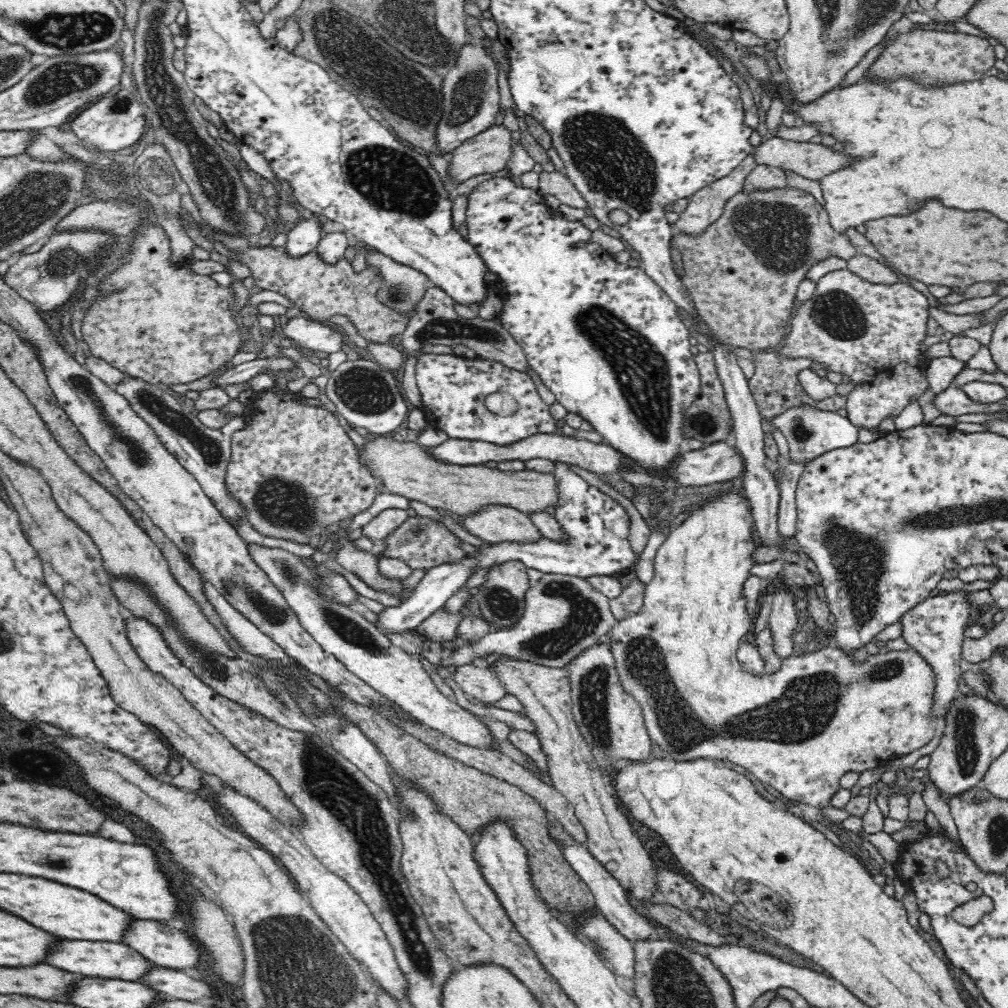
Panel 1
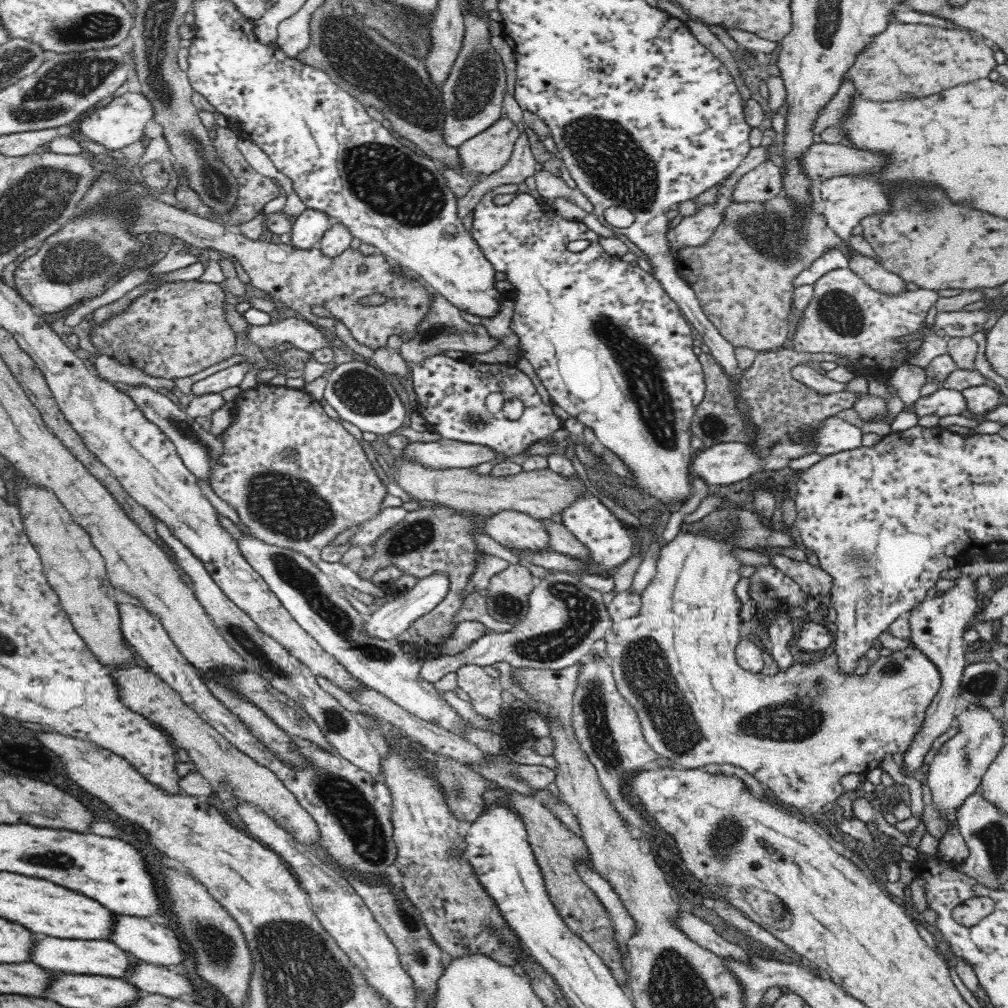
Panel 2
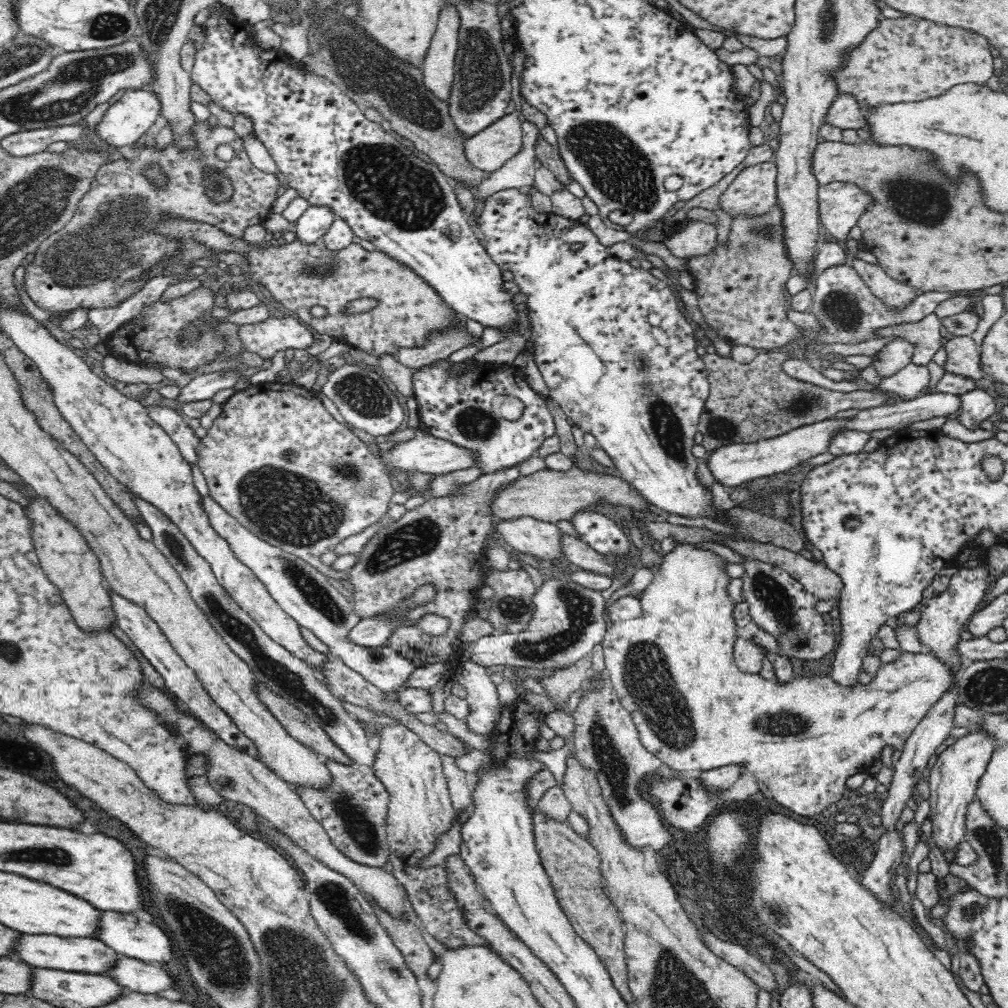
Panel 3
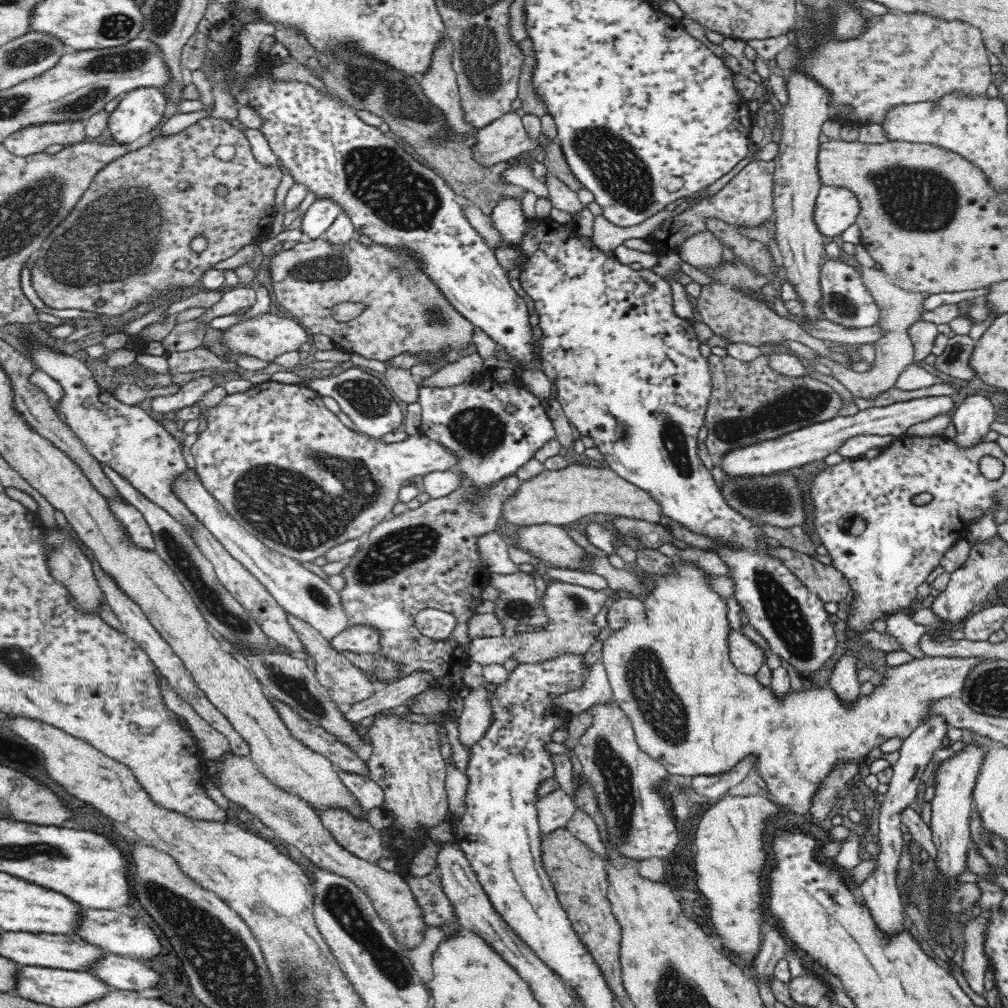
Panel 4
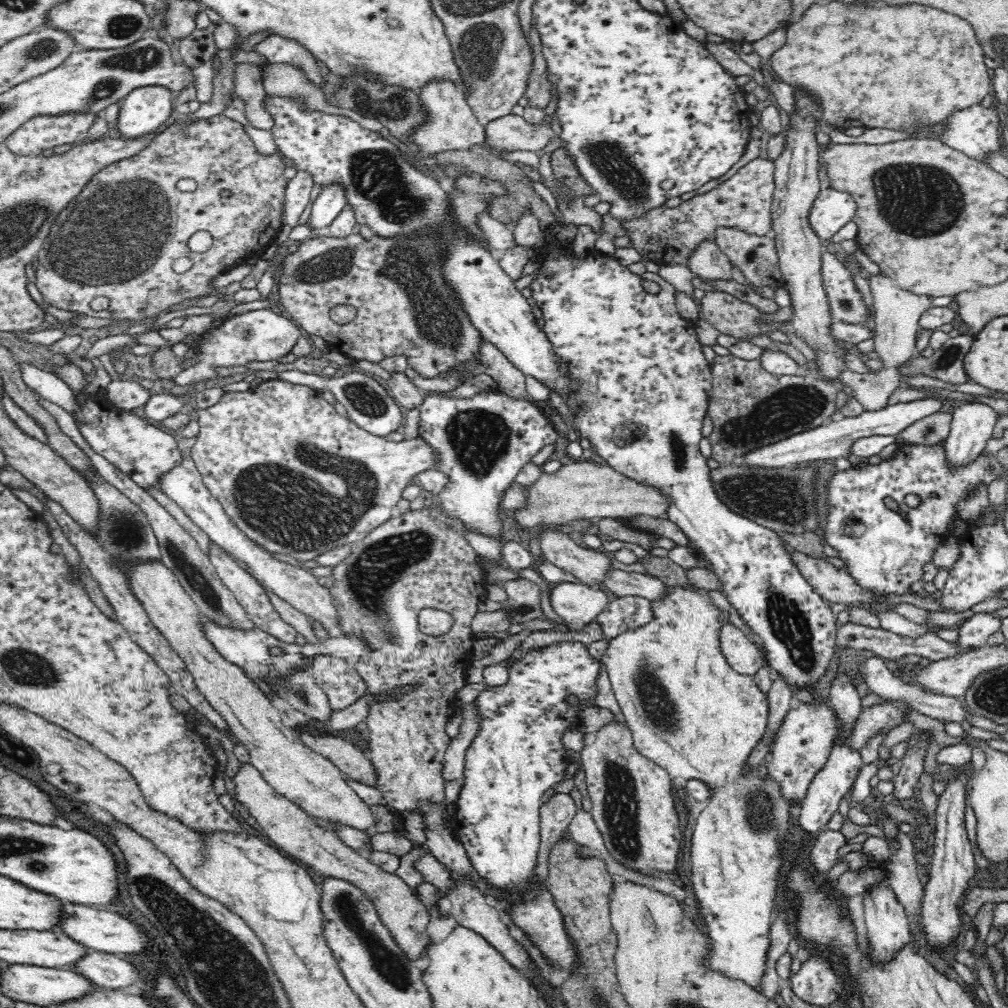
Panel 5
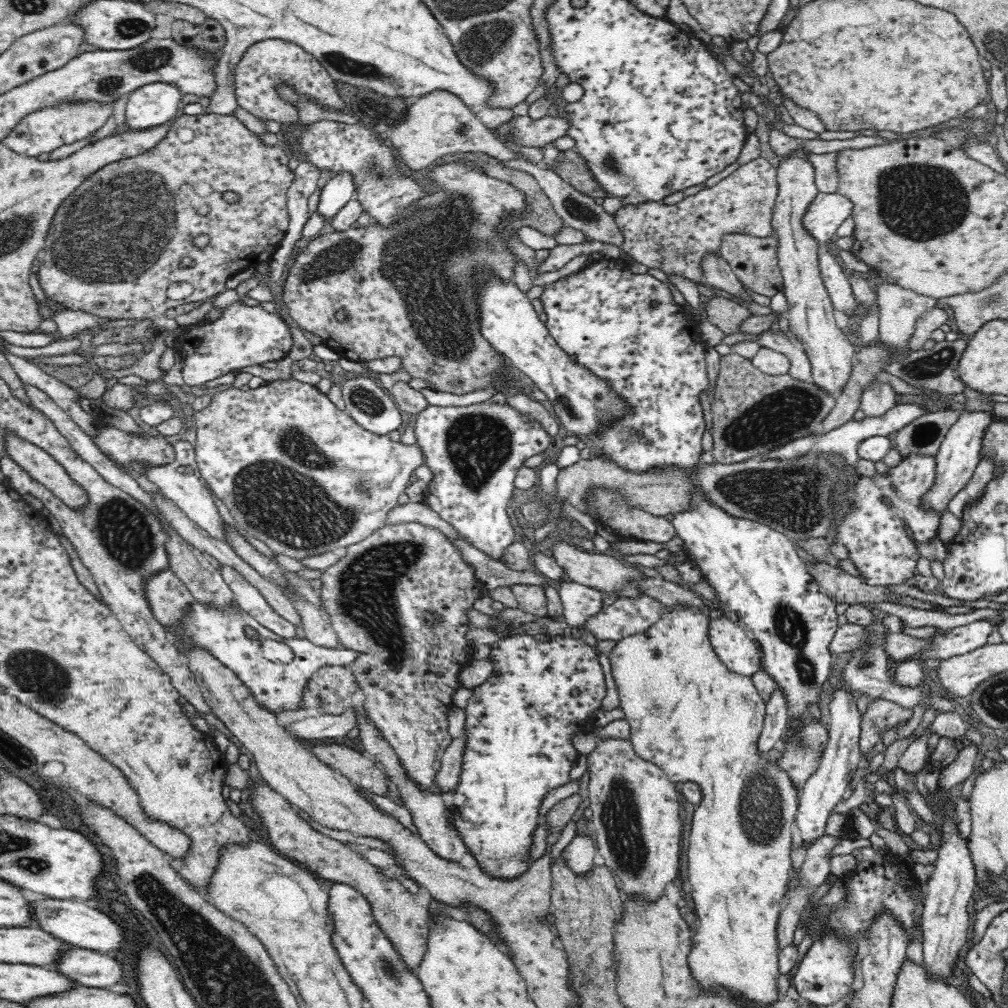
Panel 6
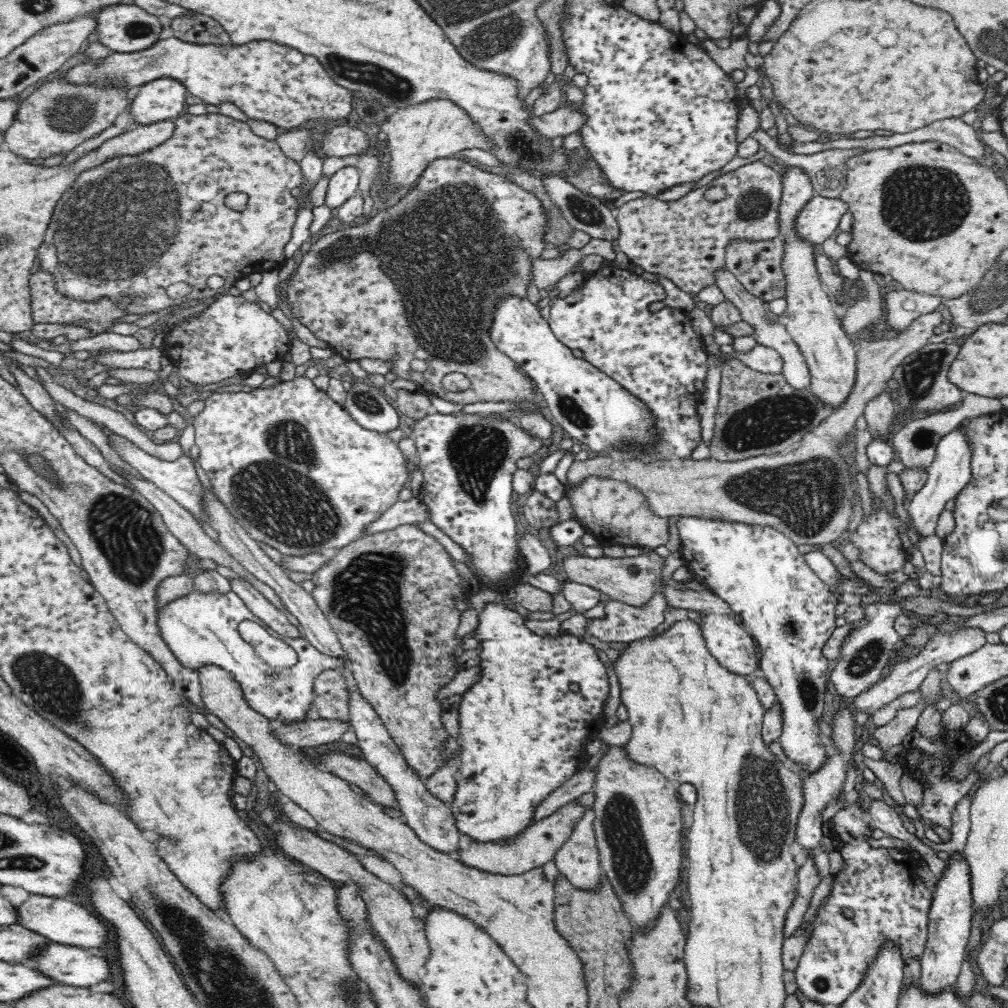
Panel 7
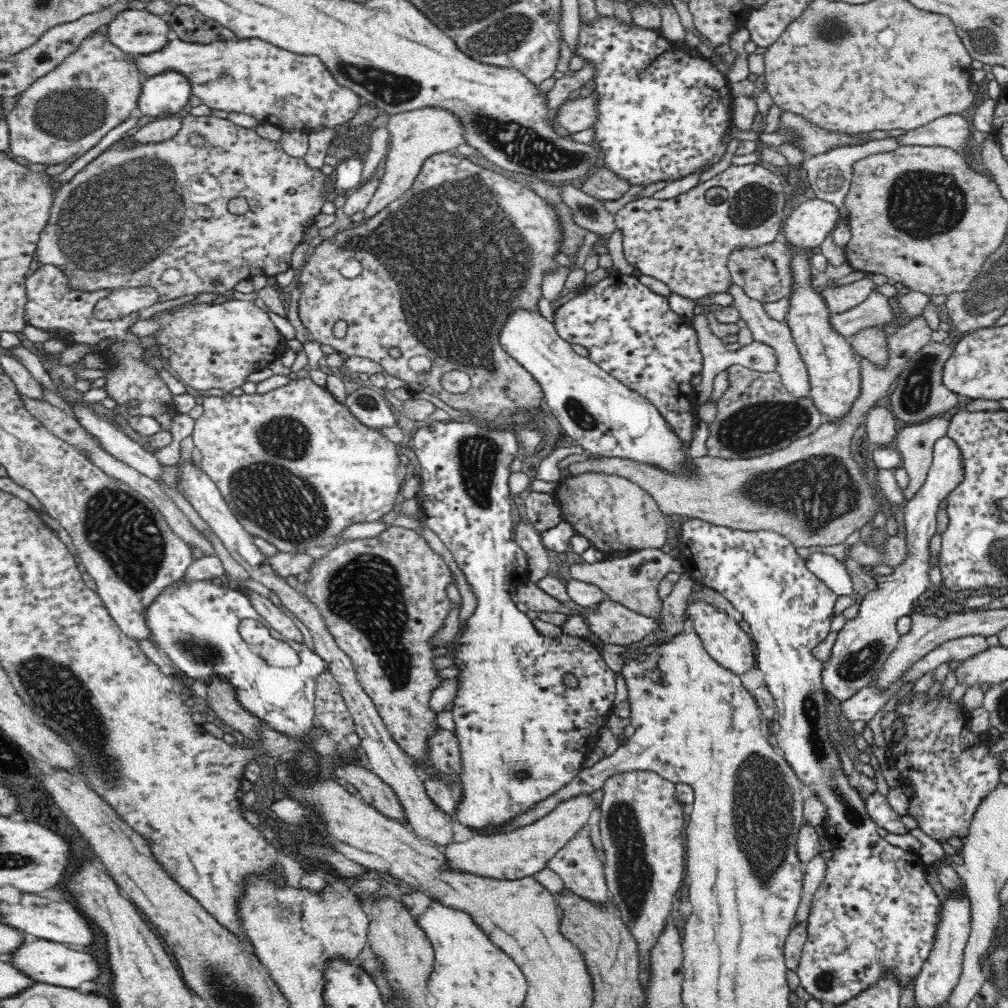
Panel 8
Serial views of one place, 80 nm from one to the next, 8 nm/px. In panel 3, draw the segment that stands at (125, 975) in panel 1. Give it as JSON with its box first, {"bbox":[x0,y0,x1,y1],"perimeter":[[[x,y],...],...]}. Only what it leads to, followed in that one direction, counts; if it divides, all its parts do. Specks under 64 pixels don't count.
{"bbox":[18,934,119,975],"perimeter":[[[24,934],[18,942],[18,956],[36,968],[54,968],[66,972],[86,973],[89,975],[106,975],[119,959],[118,952],[106,946],[100,939],[94,938],[60,938],[60,936],[40,936],[40,934]]]}

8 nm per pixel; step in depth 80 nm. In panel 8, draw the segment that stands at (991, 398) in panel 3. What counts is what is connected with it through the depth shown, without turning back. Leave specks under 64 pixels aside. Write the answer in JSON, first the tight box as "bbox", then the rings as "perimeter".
{"bbox":[822,435,964,701],"perimeter":[[[947,435],[940,437],[933,446],[933,461],[924,484],[904,506],[906,528],[905,542],[908,557],[894,567],[890,575],[877,578],[879,590],[869,592],[858,601],[859,613],[856,618],[847,620],[838,633],[838,640],[832,650],[832,658],[824,663],[822,682],[829,696],[837,701],[850,700],[861,688],[874,683],[875,678],[888,660],[900,640],[896,631],[898,618],[911,613],[912,602],[931,586],[928,581],[928,544],[937,533],[937,512],[940,503],[947,500],[951,492],[964,480],[963,456],[960,447]]]}

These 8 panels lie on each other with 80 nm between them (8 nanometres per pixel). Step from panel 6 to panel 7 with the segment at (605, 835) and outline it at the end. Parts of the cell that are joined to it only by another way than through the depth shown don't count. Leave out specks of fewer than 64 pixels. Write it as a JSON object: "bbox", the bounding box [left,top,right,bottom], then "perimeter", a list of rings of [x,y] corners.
{"bbox":[589,744,682,926],"perimeter":[[[608,744],[594,769],[594,802],[589,806],[595,812],[592,826],[602,870],[621,900],[625,914],[635,926],[652,926],[658,912],[668,903],[668,892],[676,890],[682,864],[682,805],[678,800],[681,783],[668,780],[660,771],[634,763],[625,746]]]}

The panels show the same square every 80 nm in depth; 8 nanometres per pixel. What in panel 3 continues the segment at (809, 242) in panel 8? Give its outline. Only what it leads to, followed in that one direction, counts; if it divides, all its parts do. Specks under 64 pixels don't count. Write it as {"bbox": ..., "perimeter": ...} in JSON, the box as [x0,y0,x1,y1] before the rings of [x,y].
{"bbox":[818,181,876,244],"perimeter":[[[844,181],[820,185],[818,188],[819,220],[824,230],[844,244],[862,214],[876,201],[870,193]]]}

